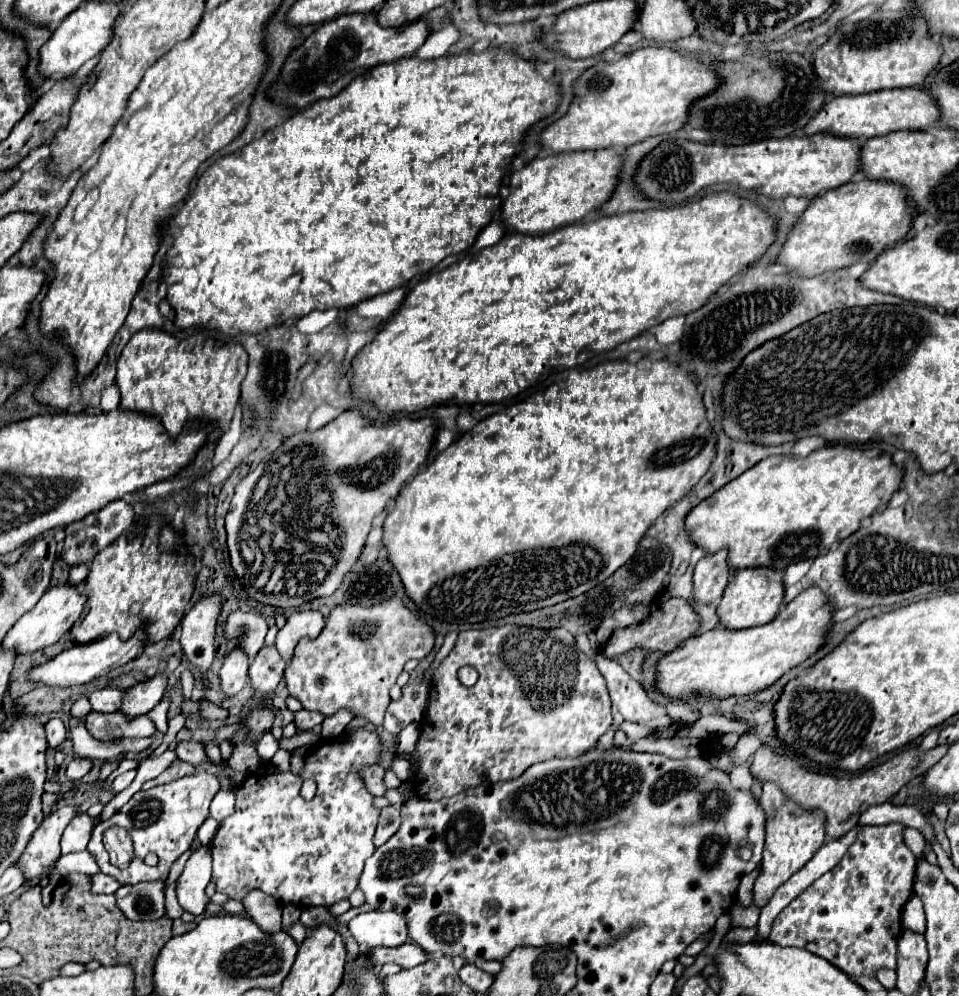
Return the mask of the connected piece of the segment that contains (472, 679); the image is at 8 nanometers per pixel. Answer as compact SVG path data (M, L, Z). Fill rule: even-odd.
M462 667L458 672L459 681L467 687L473 686L478 680L478 672L473 667Z

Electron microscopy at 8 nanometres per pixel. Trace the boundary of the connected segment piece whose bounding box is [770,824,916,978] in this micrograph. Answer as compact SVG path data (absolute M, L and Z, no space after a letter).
M902 824L862 828L840 864L776 916L770 942L818 954L850 978L874 976L880 968L896 968L896 938L902 932L900 914L912 896L916 872L916 858L904 844L904 828Z

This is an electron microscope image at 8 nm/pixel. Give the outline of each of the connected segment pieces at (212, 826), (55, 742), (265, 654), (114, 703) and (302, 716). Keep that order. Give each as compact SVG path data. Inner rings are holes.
M206 818L206 822L204 822L204 824L200 826L200 830L198 830L198 840L200 840L200 844L202 844L202 846L210 846L216 830L218 830L218 822L216 822L214 818Z
M54 718L50 722L46 722L46 734L48 734L48 746L50 748L60 748L60 744L68 738L66 736L66 726L62 724L62 720Z
M264 646L250 666L250 682L260 694L272 694L282 680L286 662L274 646Z
M104 688L104 690L94 690L88 700L92 704L92 710L100 710L100 712L114 712L120 708L122 704L122 694L120 690L114 688Z
M298 710L296 712L296 726L298 726L298 730L312 730L314 726L318 726L318 724L322 724L322 720L324 720L324 714L320 714L320 712L310 712L310 710Z

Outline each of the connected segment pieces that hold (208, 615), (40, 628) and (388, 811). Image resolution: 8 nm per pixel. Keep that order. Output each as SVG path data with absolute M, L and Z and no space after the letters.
M200 596L200 600L186 612L182 620L182 650L188 660L200 668L200 672L208 672L214 660L214 636L216 636L216 622L222 610L222 596Z
M62 584L62 586L48 588L46 594L36 602L36 606L32 610L28 610L8 630L8 634L4 638L4 646L6 648L16 648L18 654L32 654L32 652L42 650L50 644L56 644L74 626L74 622L80 618L86 600L88 600L88 596L84 596L82 590L78 586L72 586L72 584Z
M394 806L382 808L380 822L378 822L376 836L374 836L374 844L376 844L376 848L382 846L392 834L396 834L398 826L400 826L400 812L398 812L398 808L394 808Z

